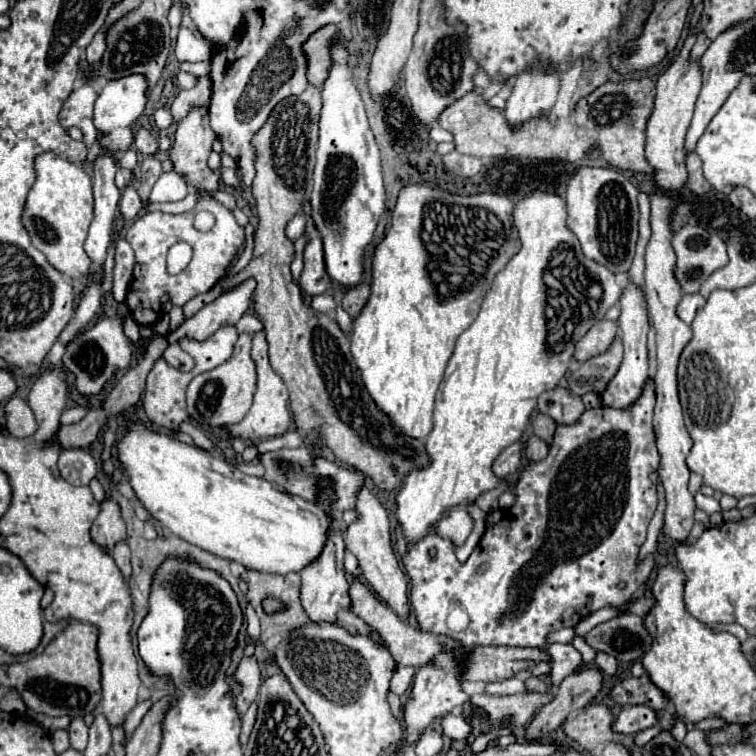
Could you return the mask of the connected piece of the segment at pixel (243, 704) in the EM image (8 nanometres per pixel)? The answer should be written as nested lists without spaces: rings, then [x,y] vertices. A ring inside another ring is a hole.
[[[242,658],[234,678],[242,684],[242,692],[236,696],[236,708],[240,714],[244,714],[248,710],[248,706],[256,700],[260,684],[262,684],[262,676],[260,676],[260,668],[256,664],[256,658]]]

